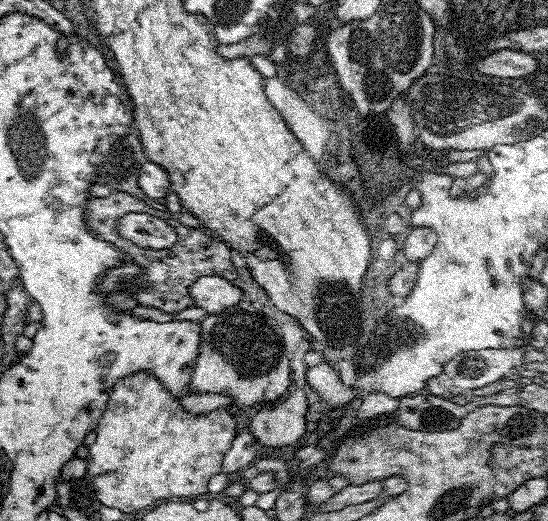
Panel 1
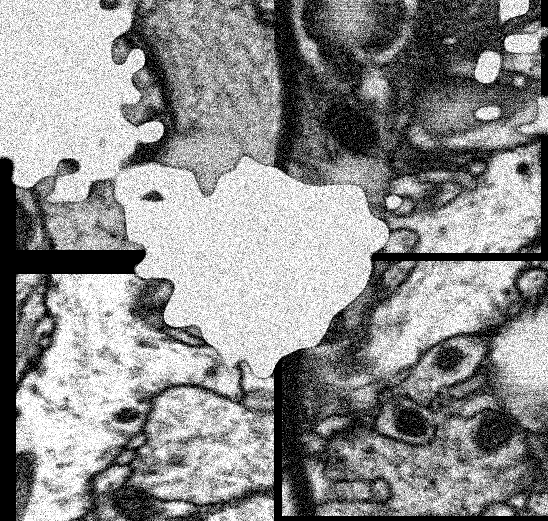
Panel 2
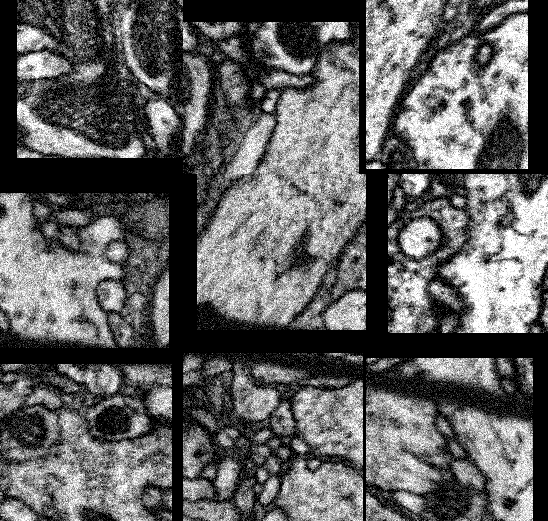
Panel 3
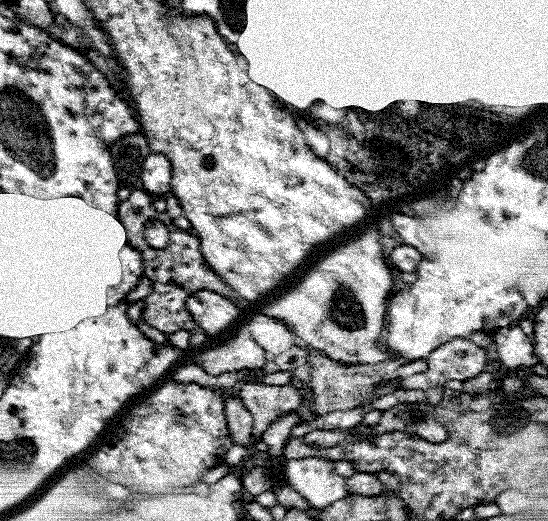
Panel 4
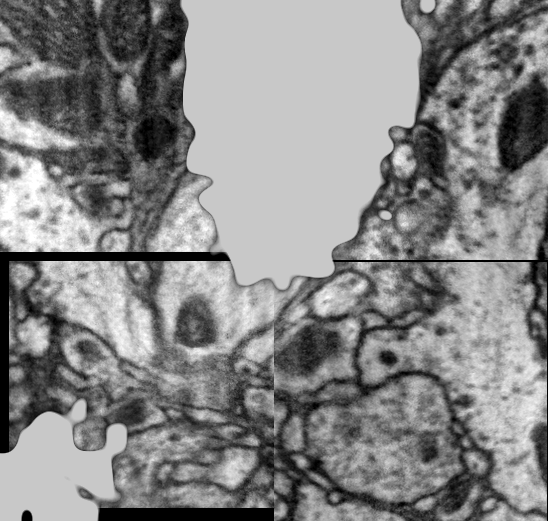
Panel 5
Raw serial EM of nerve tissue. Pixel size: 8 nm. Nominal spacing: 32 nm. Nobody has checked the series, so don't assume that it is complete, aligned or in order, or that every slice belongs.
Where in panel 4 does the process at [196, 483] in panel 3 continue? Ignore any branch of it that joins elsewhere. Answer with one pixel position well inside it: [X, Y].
[360, 484]

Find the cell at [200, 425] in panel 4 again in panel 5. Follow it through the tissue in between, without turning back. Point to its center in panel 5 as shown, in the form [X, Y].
[392, 444]

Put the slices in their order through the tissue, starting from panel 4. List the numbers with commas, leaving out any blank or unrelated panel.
4, 5, 2, 3, 1

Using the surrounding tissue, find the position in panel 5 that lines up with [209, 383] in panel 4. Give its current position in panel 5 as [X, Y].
[319, 397]

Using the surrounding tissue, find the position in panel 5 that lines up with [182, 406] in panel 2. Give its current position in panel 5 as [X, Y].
[421, 396]

